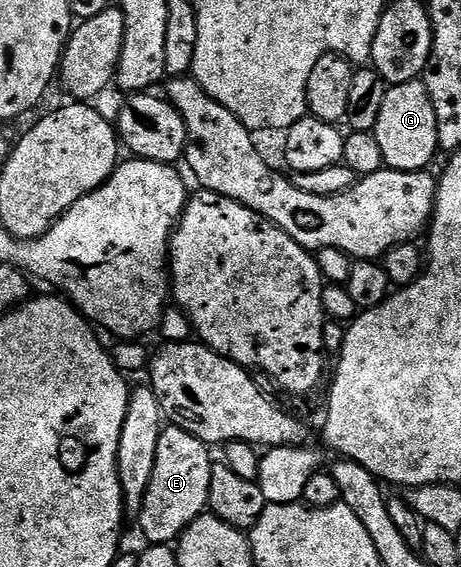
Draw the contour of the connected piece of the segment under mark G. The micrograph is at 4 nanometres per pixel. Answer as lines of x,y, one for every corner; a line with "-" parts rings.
419,79
407,84
388,86
381,113
374,129
377,145
381,145
381,157
392,171
422,171
430,168
439,151
437,137
437,113
433,113
433,101
429,89

